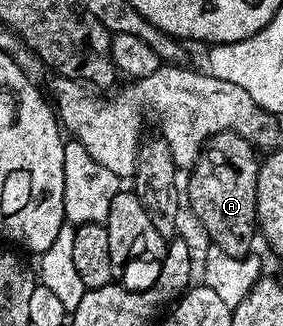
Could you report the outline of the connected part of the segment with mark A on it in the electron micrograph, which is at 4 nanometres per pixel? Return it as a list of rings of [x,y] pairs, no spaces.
[[[232,130],[215,134],[204,144],[200,159],[191,167],[186,186],[186,202],[197,213],[202,225],[209,233],[211,245],[217,246],[222,252],[239,256],[247,255],[253,248],[252,241],[258,238],[258,219],[256,216],[256,181],[260,171],[260,162],[256,158],[257,151],[251,142]]]

